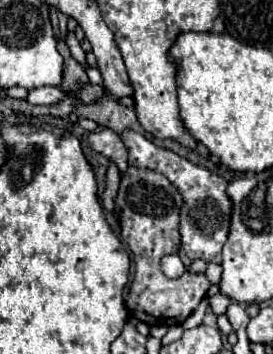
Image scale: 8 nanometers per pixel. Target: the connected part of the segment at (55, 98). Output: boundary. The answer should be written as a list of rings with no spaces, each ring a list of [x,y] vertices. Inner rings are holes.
[[[41,86],[29,90],[27,102],[31,104],[57,104],[65,98],[65,92],[59,86]]]

